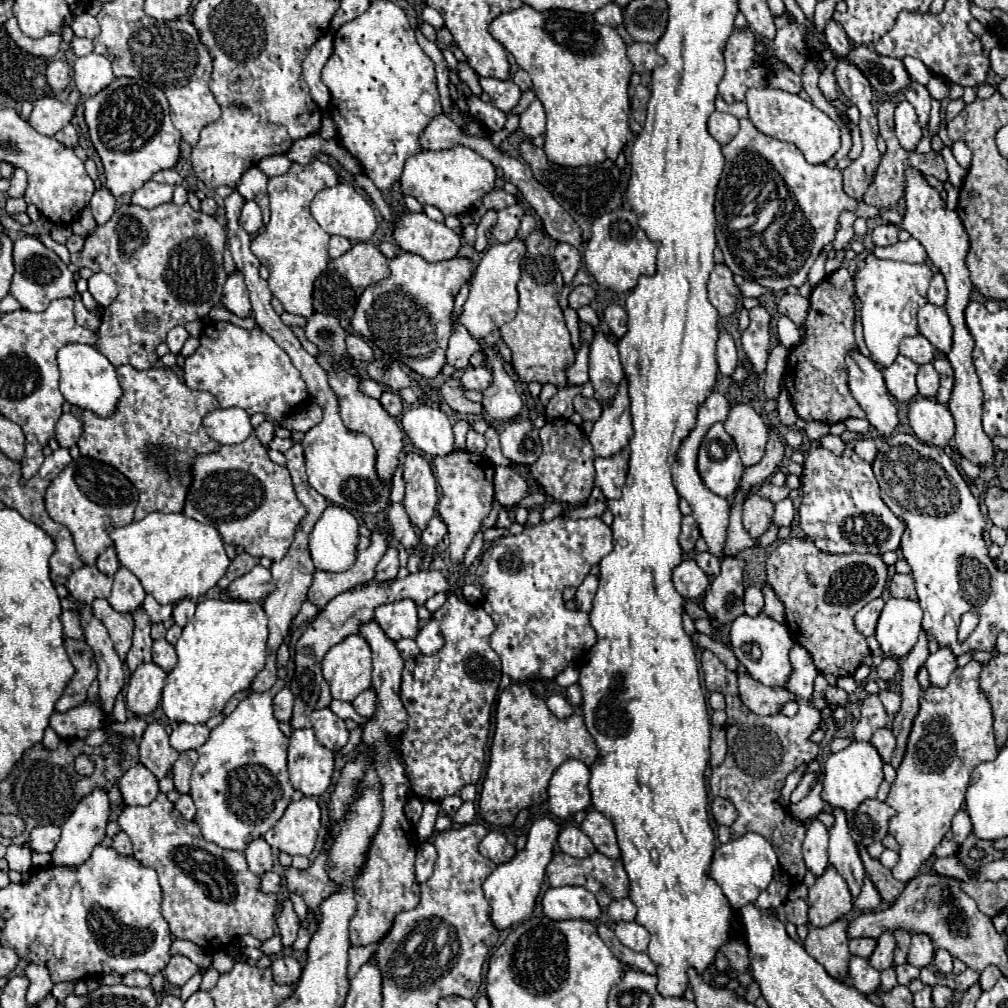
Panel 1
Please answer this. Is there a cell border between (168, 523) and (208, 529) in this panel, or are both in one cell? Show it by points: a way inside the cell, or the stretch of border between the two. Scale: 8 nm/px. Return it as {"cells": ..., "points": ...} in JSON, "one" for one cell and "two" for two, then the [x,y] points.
{"cells":"one","points":[[204,527]]}

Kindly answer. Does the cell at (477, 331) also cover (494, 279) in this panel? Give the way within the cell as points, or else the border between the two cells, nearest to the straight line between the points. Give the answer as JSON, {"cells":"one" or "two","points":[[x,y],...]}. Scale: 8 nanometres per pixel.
{"cells":"one","points":[[474,318]]}

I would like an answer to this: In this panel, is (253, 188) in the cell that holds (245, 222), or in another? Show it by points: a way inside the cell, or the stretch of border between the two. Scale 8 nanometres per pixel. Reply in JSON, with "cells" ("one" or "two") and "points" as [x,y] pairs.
{"cells":"two","points":[[245,201],[256,202],[256,204],[258,204],[262,211],[263,226],[257,232],[254,232],[251,235]]}

